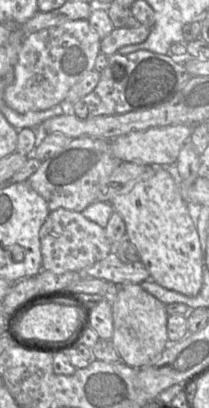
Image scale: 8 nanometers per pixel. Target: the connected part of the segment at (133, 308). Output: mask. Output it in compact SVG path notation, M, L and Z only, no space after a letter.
M140 284L116 285L119 285L119 290L112 302L114 329L111 340L122 362L133 368L144 367L159 358L169 345L166 305L145 291Z

